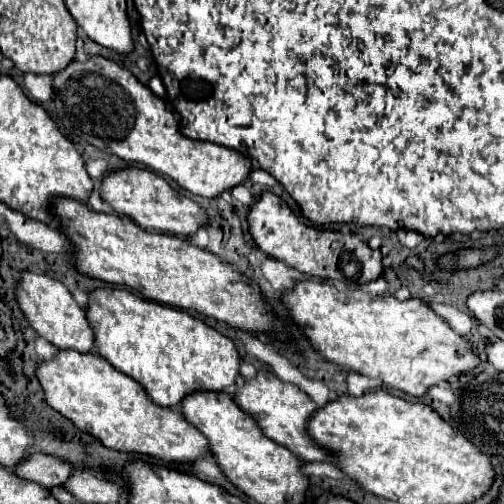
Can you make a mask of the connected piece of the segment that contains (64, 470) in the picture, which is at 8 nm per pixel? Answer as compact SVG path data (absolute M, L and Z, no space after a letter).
M33 454L25 462L21 462L15 472L31 482L39 482L45 488L65 486L65 482L73 474L73 464L65 458L57 458L51 454Z

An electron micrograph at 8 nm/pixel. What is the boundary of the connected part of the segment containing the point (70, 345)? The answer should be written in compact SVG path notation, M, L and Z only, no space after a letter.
M25 272L19 284L21 284L17 286L19 306L39 336L49 340L59 350L77 350L81 354L87 354L93 350L95 334L87 322L85 310L73 300L71 292L61 282L43 274Z

